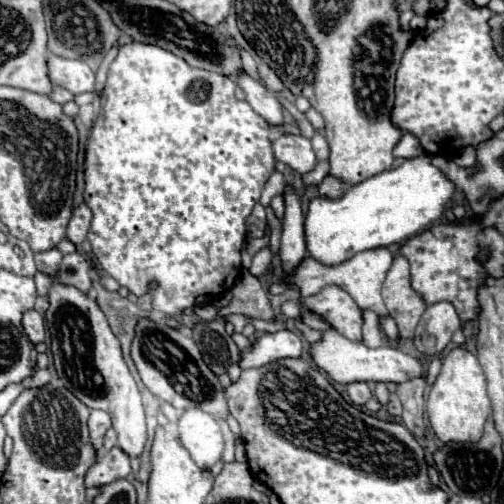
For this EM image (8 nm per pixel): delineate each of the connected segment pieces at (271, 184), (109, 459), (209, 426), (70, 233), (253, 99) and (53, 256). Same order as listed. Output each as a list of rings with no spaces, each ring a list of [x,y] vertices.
[[[274,172],[274,174],[270,176],[270,180],[268,180],[268,184],[264,186],[260,204],[262,204],[262,206],[270,206],[270,200],[272,200],[274,196],[278,196],[278,194],[284,192],[284,184],[286,184],[286,182],[284,182],[284,176],[282,176],[280,172]]]
[[[114,446],[110,452],[106,452],[102,458],[98,458],[98,462],[88,470],[86,474],[86,488],[98,484],[98,486],[104,486],[104,484],[112,484],[120,478],[128,478],[130,474],[130,460],[128,456],[124,456],[124,452]]]
[[[190,408],[182,414],[178,430],[182,446],[190,452],[192,460],[200,468],[210,468],[222,460],[224,438],[218,422],[212,416],[200,412],[200,408]]]
[[[80,204],[74,212],[72,212],[72,220],[68,224],[66,230],[66,238],[72,244],[82,244],[86,240],[86,234],[90,230],[90,222],[92,222],[92,212],[86,204]]]
[[[248,74],[238,76],[238,86],[244,90],[246,94],[246,102],[254,108],[256,114],[260,114],[270,126],[280,126],[284,124],[284,116],[282,116],[282,106],[276,100],[276,96],[266,90],[260,82],[252,80]]]
[[[48,250],[48,252],[36,254],[34,260],[36,260],[36,266],[38,266],[40,272],[52,274],[52,272],[56,272],[56,268],[58,268],[58,264],[60,264],[62,254],[60,254],[60,250]]]

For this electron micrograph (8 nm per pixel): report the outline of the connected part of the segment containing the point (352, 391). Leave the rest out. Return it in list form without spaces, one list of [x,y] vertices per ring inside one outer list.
[[[352,382],[346,386],[348,388],[348,396],[354,404],[366,404],[370,398],[372,398],[372,390],[366,382]]]

